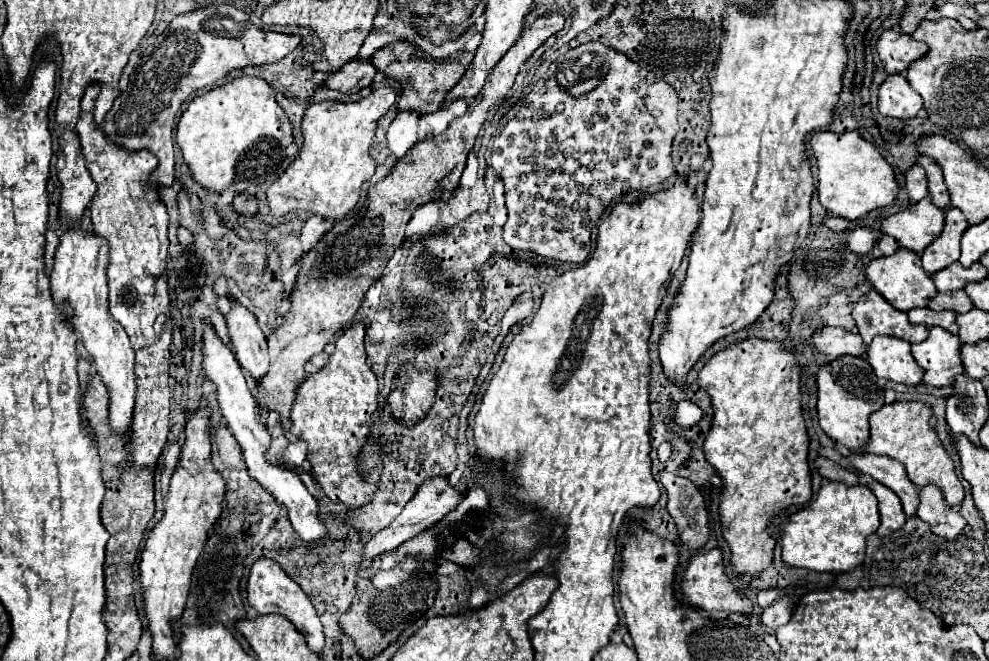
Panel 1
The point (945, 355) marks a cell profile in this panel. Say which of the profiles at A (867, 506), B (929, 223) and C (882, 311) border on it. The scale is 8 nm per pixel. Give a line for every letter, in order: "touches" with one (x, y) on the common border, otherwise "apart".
A: apart
B: apart
C: touches (922, 340)

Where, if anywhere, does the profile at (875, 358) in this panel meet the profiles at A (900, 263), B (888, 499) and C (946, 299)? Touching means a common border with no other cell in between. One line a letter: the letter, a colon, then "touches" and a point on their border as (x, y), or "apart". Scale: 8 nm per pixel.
A: apart
B: apart
C: apart

